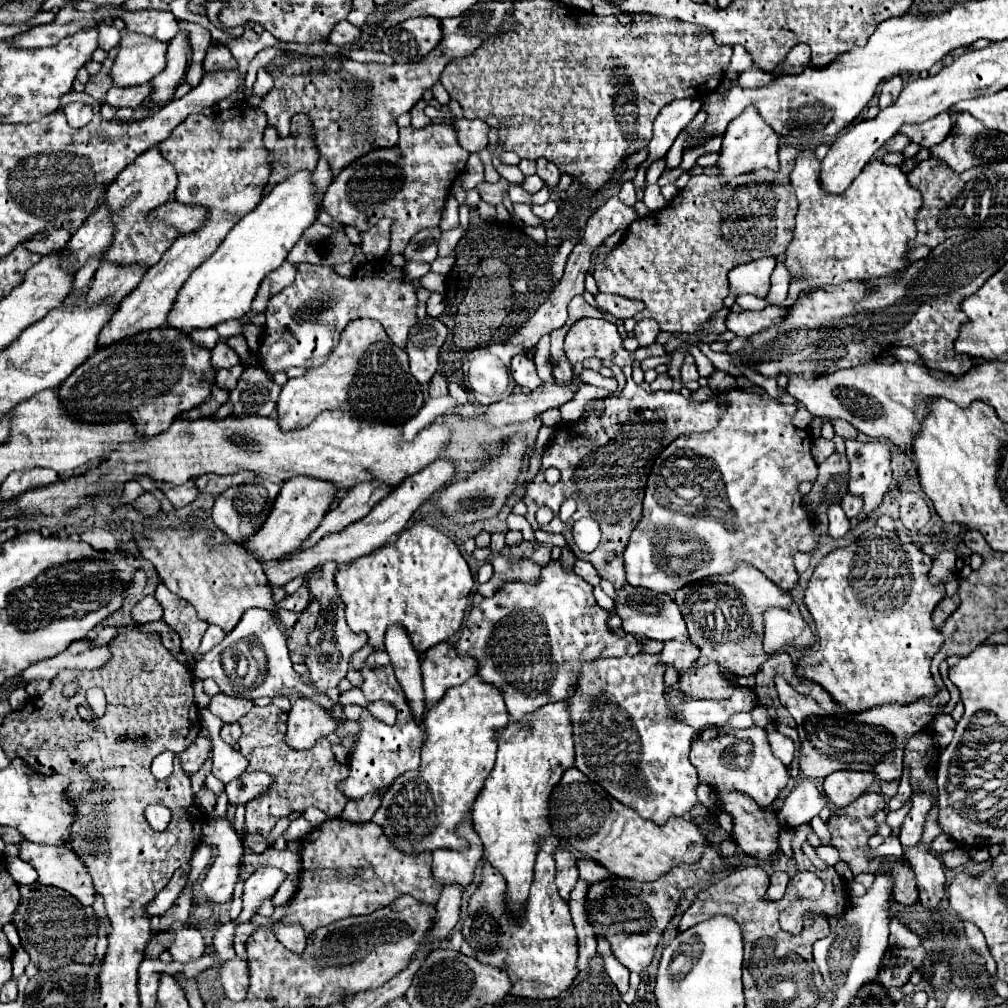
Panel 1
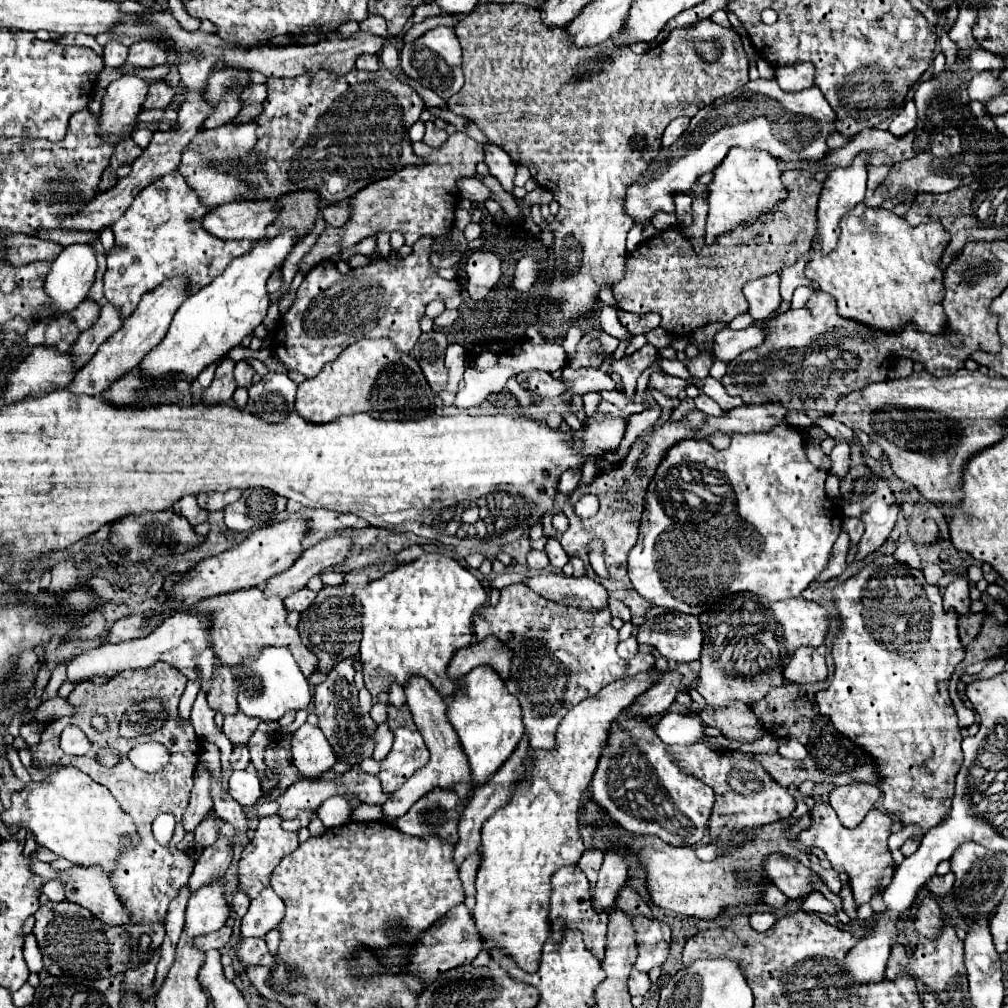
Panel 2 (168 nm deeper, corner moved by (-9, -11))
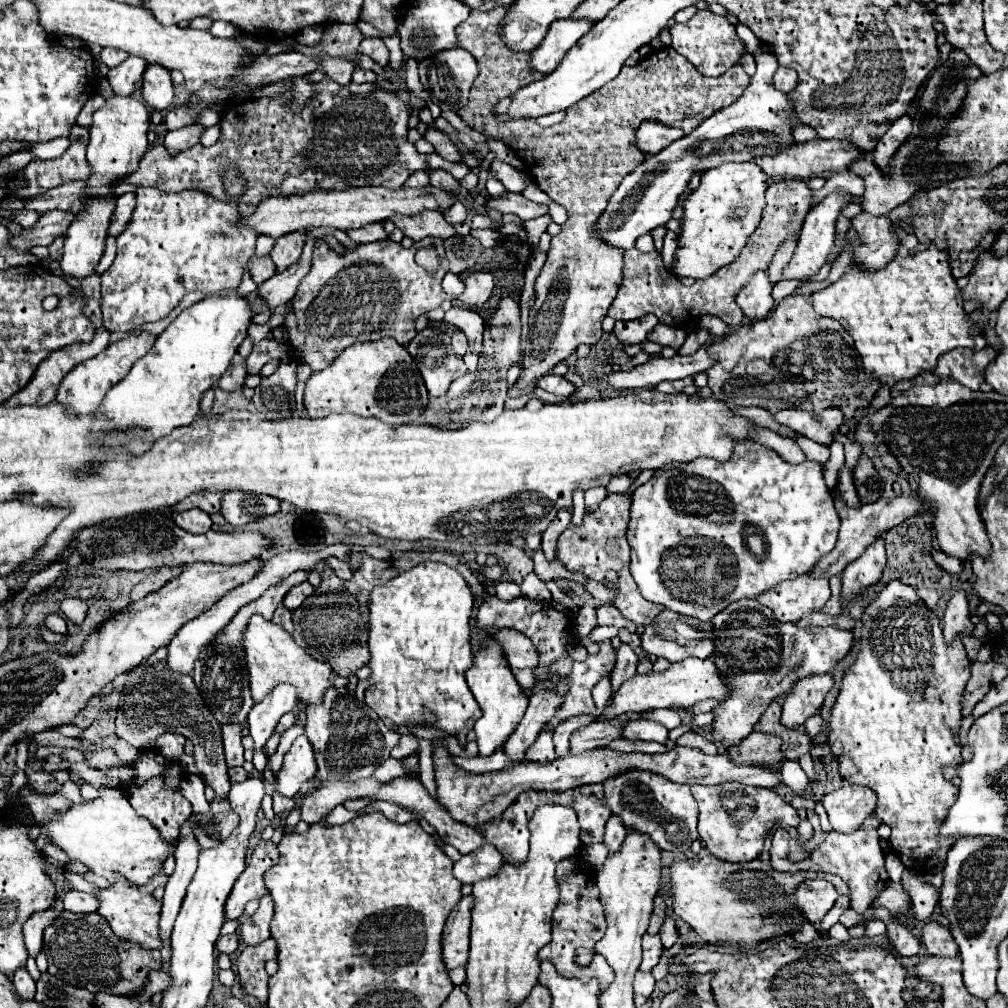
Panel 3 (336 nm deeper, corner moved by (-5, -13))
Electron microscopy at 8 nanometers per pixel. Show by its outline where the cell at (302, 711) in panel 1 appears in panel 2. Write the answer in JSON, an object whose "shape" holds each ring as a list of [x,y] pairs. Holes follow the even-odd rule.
{"shape":[[[305,723],[291,737],[291,761],[303,777],[319,777],[329,771],[337,759],[325,735],[317,727]]]}

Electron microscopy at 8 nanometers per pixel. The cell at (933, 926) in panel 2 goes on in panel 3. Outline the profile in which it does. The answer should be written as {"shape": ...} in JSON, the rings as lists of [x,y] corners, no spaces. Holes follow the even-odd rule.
{"shape":[[[937,921],[925,923],[925,927],[921,931],[921,943],[925,945],[925,951],[929,955],[939,955],[939,957],[957,955],[957,943],[955,943],[951,931]]]}

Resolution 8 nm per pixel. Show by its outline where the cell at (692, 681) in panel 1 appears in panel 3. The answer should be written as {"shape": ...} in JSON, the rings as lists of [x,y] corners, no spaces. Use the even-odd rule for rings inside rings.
{"shape":[[[751,731],[737,747],[727,747],[727,755],[735,763],[755,763],[779,769],[785,761],[781,753],[781,739],[771,733]]]}

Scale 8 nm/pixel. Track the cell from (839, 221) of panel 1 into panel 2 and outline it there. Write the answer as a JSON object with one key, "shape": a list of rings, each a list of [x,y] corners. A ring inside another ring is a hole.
{"shape":[[[863,203],[857,205],[841,219],[841,235],[837,247],[823,255],[819,245],[813,247],[813,259],[805,267],[805,277],[819,283],[819,289],[829,293],[837,301],[839,315],[845,319],[853,319],[867,327],[901,333],[907,325],[915,325],[923,333],[943,335],[947,333],[947,315],[941,307],[943,301],[943,269],[939,267],[945,245],[949,243],[949,235],[941,223],[923,223],[911,227],[903,221],[903,217],[875,207],[869,209]]]}

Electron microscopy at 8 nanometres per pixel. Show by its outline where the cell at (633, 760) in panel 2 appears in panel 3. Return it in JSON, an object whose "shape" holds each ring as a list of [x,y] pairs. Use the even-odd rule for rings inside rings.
{"shape":[[[629,769],[621,775],[609,777],[603,781],[605,803],[611,809],[611,815],[617,815],[629,831],[649,835],[661,849],[673,853],[685,853],[697,835],[697,801],[693,799],[689,785],[673,783],[663,775],[649,773],[643,769]]]}

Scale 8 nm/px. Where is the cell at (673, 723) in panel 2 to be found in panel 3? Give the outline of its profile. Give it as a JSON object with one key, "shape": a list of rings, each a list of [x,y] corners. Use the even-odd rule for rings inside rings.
{"shape":[[[637,719],[623,727],[625,739],[641,739],[641,741],[657,741],[665,743],[669,739],[669,729],[663,723],[649,721],[649,719]]]}

